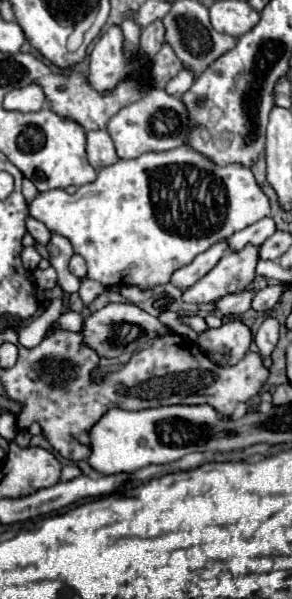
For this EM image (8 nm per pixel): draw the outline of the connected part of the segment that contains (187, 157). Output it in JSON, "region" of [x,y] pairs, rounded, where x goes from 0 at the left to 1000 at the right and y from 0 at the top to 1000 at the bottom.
{"region":[[[640,240],[606,250],[510,254],[483,257],[483,264],[408,267],[387,277],[346,280],[332,287],[332,301],[264,314],[257,324],[229,324],[223,317],[175,317],[168,324],[127,324],[127,331],[99,341],[99,357],[113,364],[140,367],[188,391],[236,397],[257,421],[291,431],[298,464],[332,467],[353,477],[408,477],[421,471],[428,477],[476,477],[490,484],[572,474],[592,451],[640,444],[668,427],[695,424],[750,401],[771,401],[784,391],[887,371],[894,364],[921,361],[925,352],[921,334],[880,311],[853,280],[825,274],[729,277],[716,264]]]}

